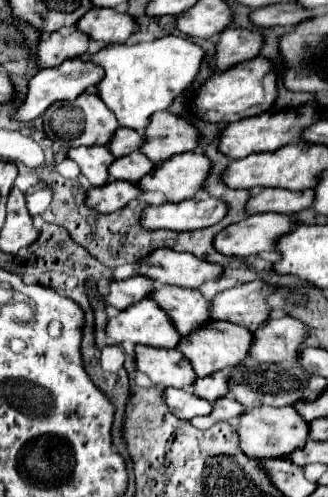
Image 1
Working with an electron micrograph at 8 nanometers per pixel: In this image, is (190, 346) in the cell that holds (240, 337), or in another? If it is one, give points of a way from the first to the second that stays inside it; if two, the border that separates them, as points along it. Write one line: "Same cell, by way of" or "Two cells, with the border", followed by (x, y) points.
Same cell, by way of (190, 347)

